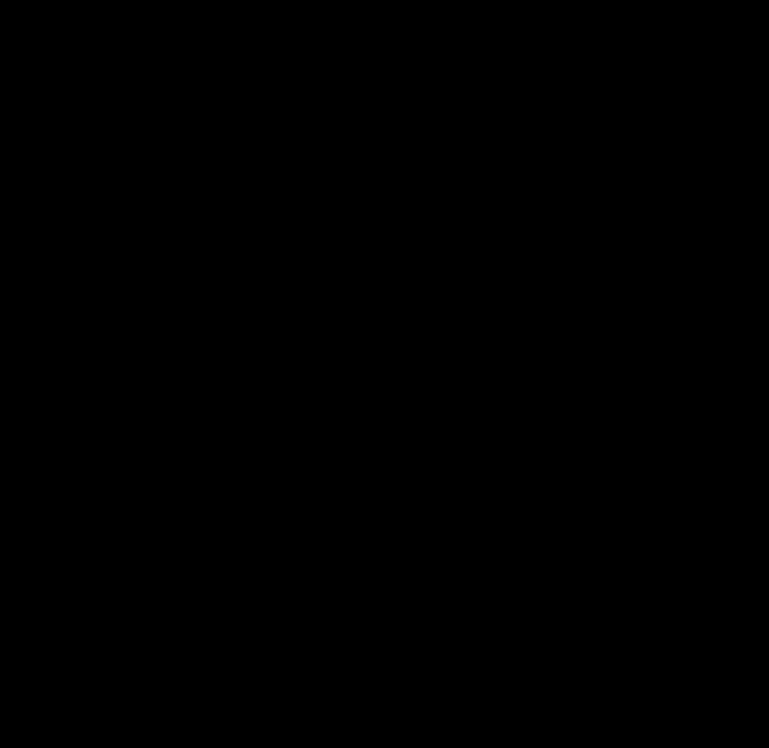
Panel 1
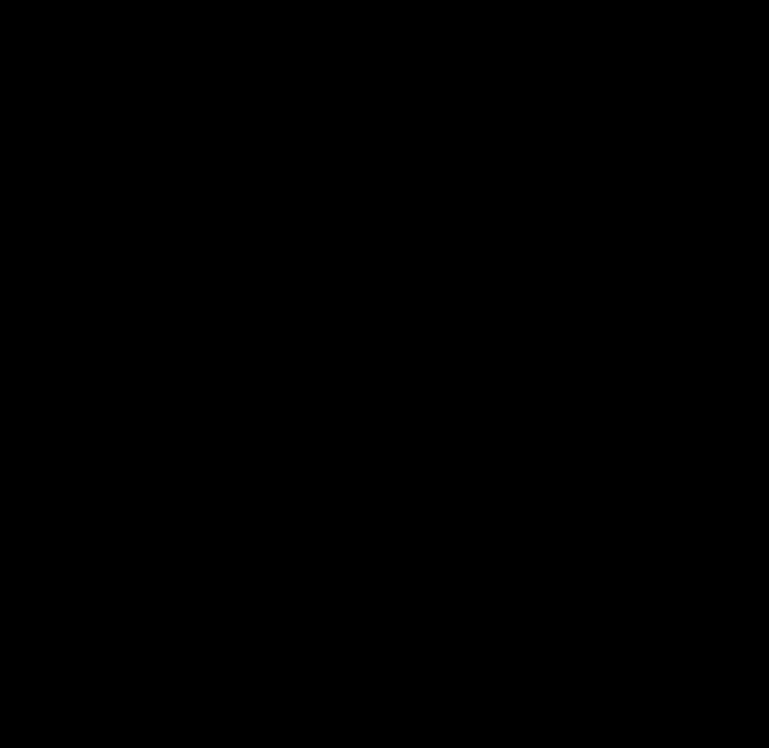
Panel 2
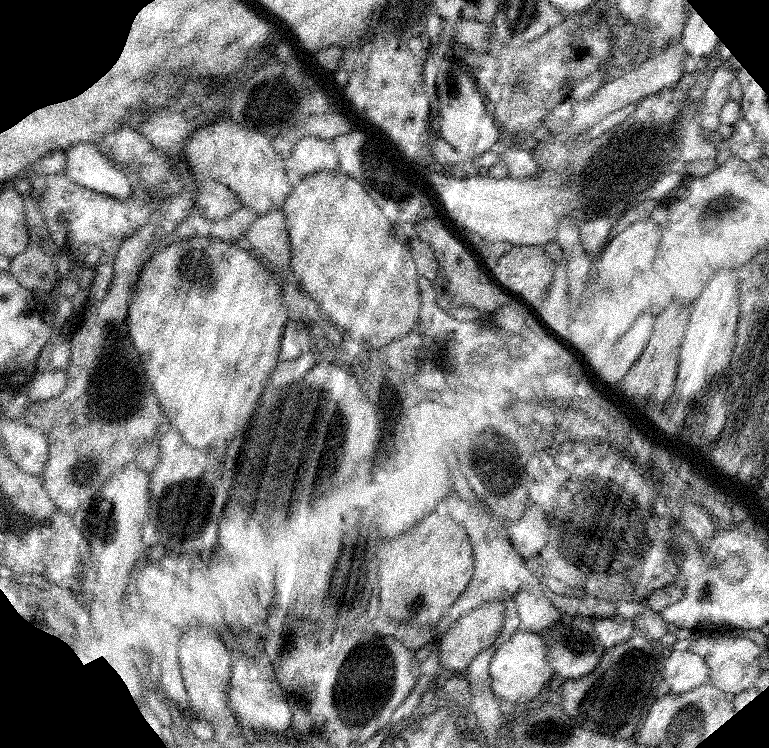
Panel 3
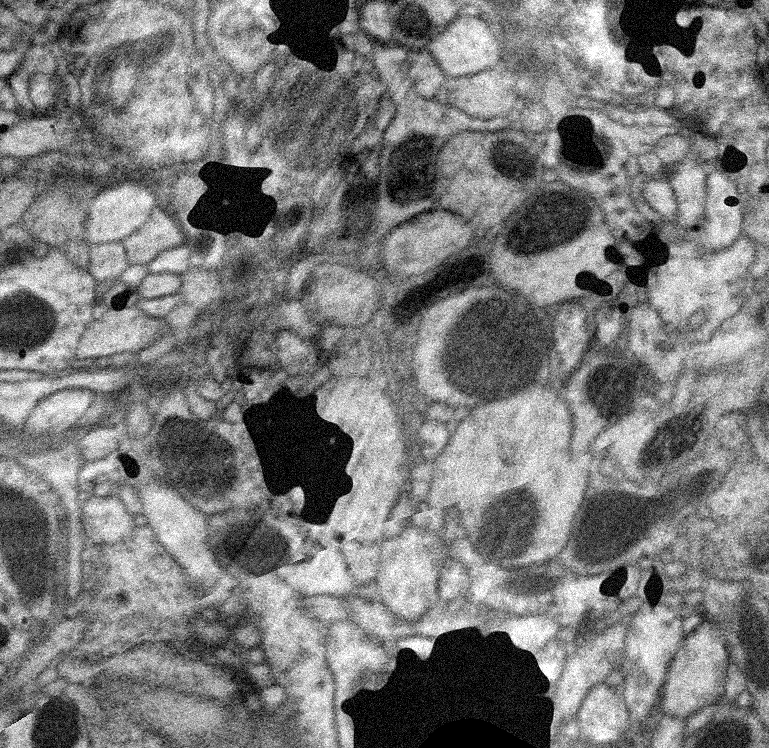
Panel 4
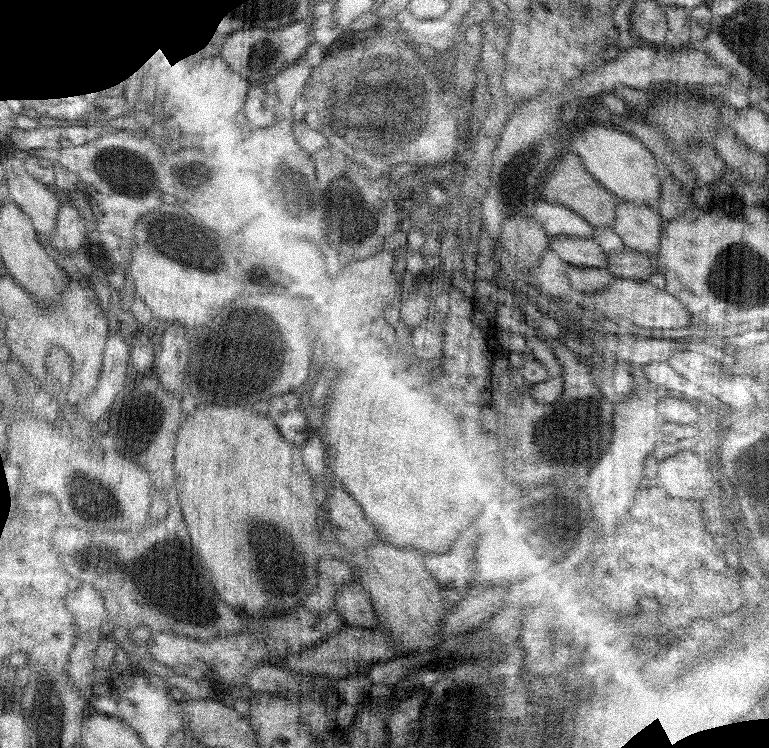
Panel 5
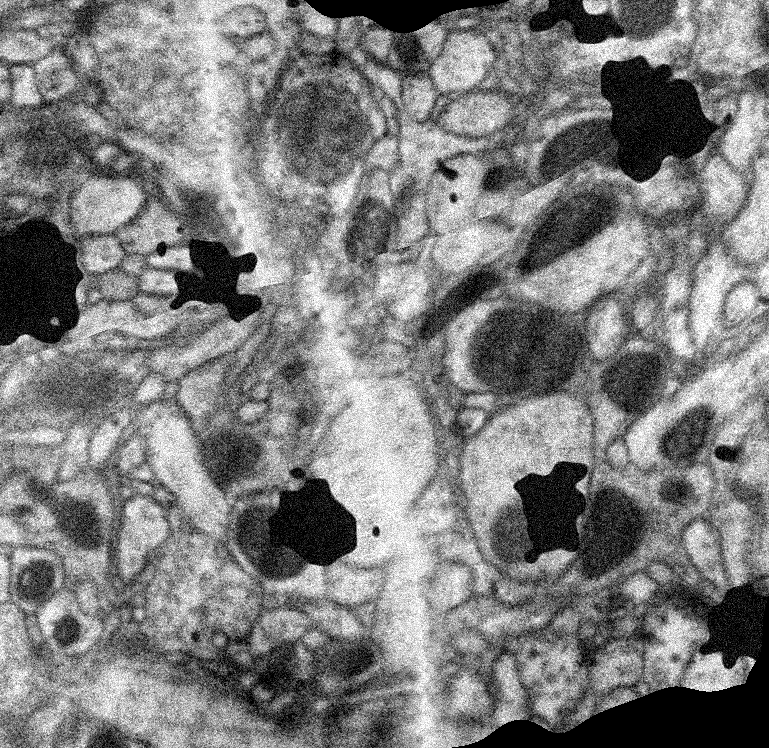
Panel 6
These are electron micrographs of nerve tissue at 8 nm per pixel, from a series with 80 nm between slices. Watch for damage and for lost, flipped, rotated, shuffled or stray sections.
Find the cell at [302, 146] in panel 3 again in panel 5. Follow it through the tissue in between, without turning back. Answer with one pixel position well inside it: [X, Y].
[452, 569]

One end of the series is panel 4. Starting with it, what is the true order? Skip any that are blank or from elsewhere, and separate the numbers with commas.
4, 5, 6, 3

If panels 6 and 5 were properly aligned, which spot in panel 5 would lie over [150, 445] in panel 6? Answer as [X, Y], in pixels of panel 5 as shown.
[663, 413]

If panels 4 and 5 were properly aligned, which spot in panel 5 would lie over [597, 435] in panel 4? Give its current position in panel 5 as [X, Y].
[148, 469]

